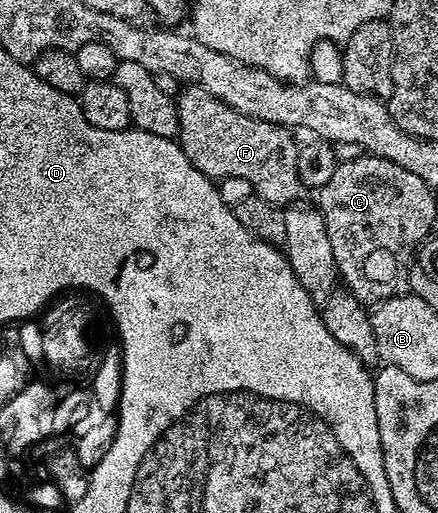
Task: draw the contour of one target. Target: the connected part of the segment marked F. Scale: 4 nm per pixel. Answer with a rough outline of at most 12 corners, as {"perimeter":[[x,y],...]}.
{"perimeter":[[195,86],[175,97],[178,143],[213,182],[246,178],[292,206],[301,145]]}

